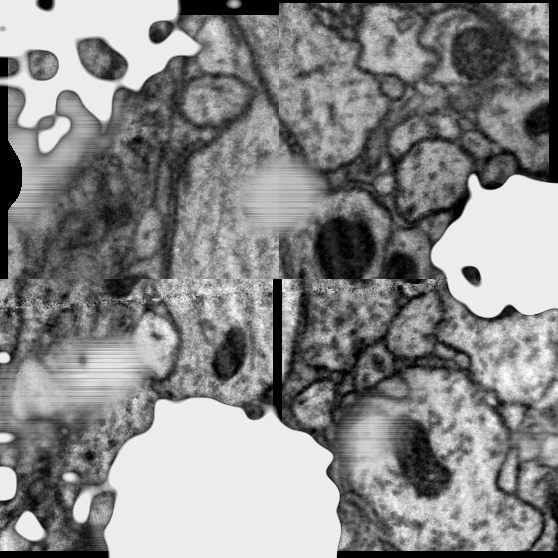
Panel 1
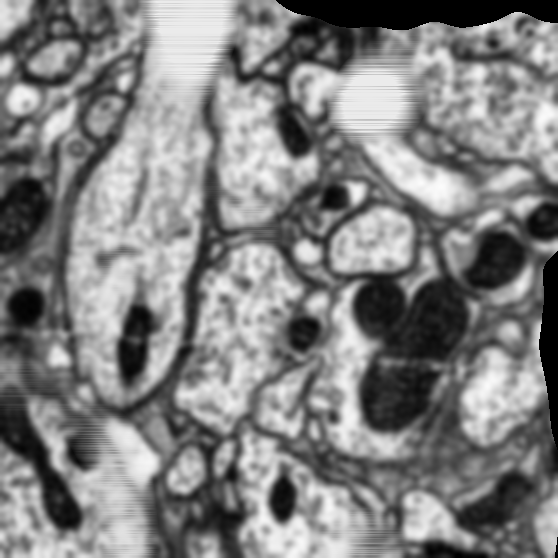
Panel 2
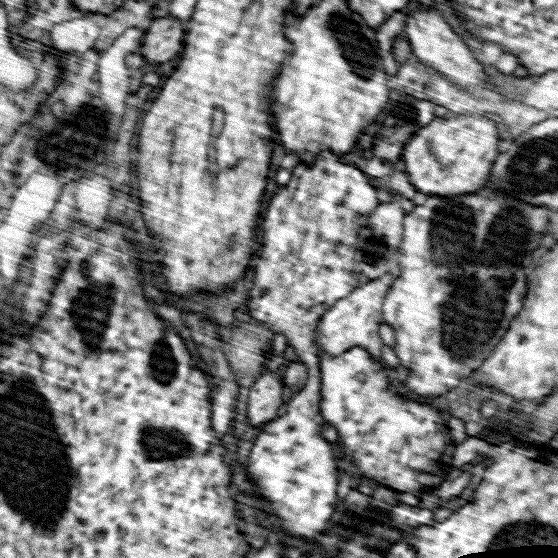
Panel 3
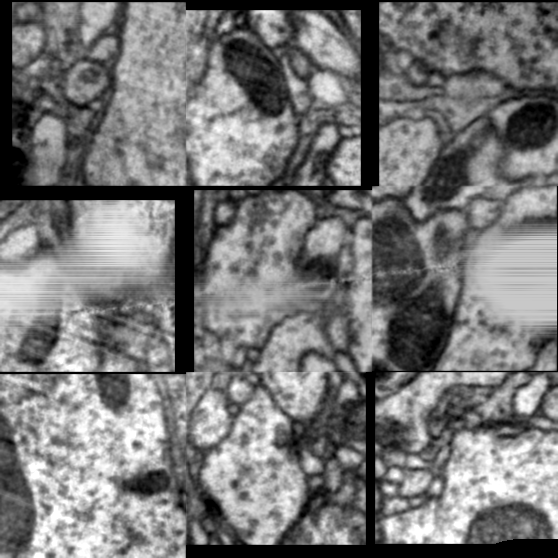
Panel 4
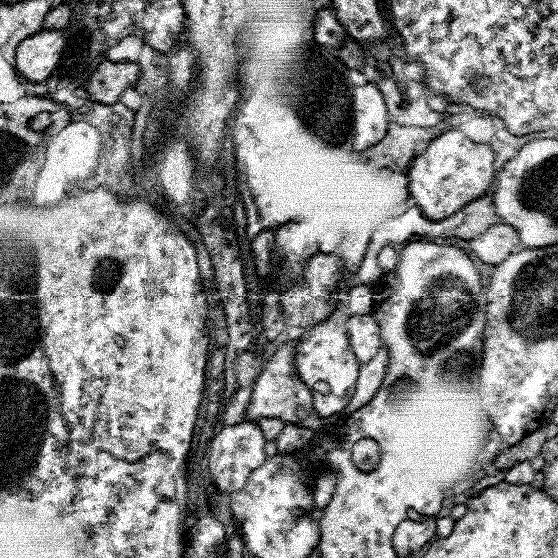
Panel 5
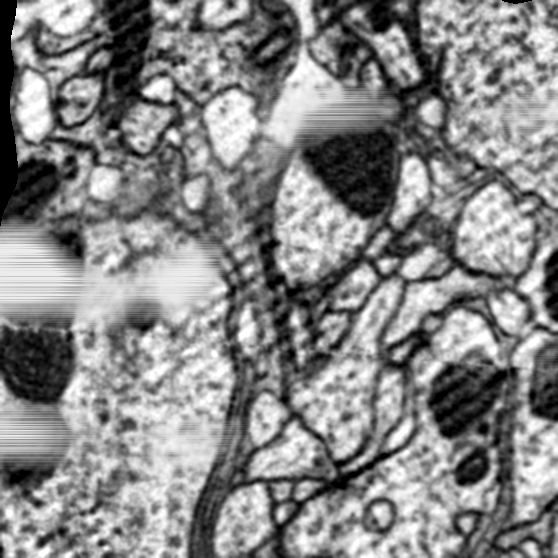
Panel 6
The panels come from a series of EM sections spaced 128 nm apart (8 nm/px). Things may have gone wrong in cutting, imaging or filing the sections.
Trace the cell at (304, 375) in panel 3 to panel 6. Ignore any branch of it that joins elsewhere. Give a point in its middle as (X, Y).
(281, 490)

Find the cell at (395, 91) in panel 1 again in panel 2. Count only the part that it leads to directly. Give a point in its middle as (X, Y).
(335, 142)

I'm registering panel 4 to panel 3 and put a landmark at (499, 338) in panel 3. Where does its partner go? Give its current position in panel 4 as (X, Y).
(450, 334)

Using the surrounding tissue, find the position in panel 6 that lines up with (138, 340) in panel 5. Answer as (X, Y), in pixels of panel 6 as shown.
(163, 382)

